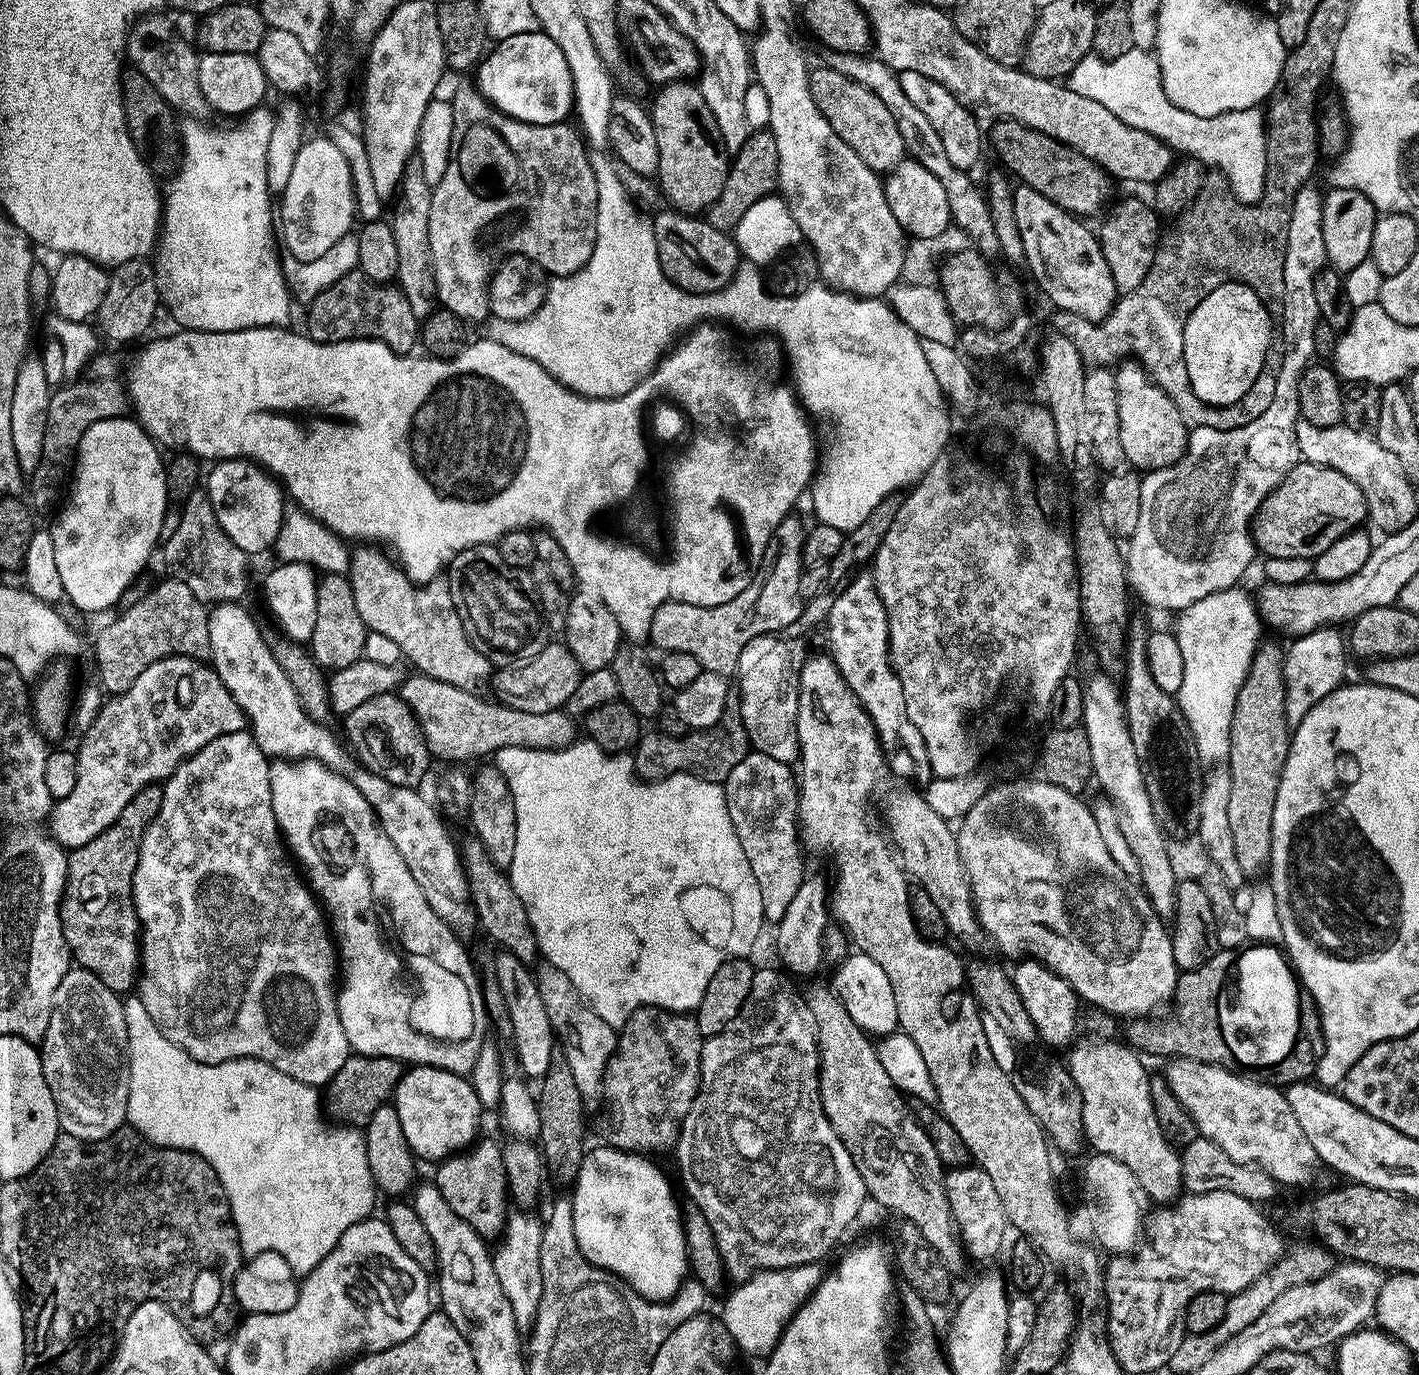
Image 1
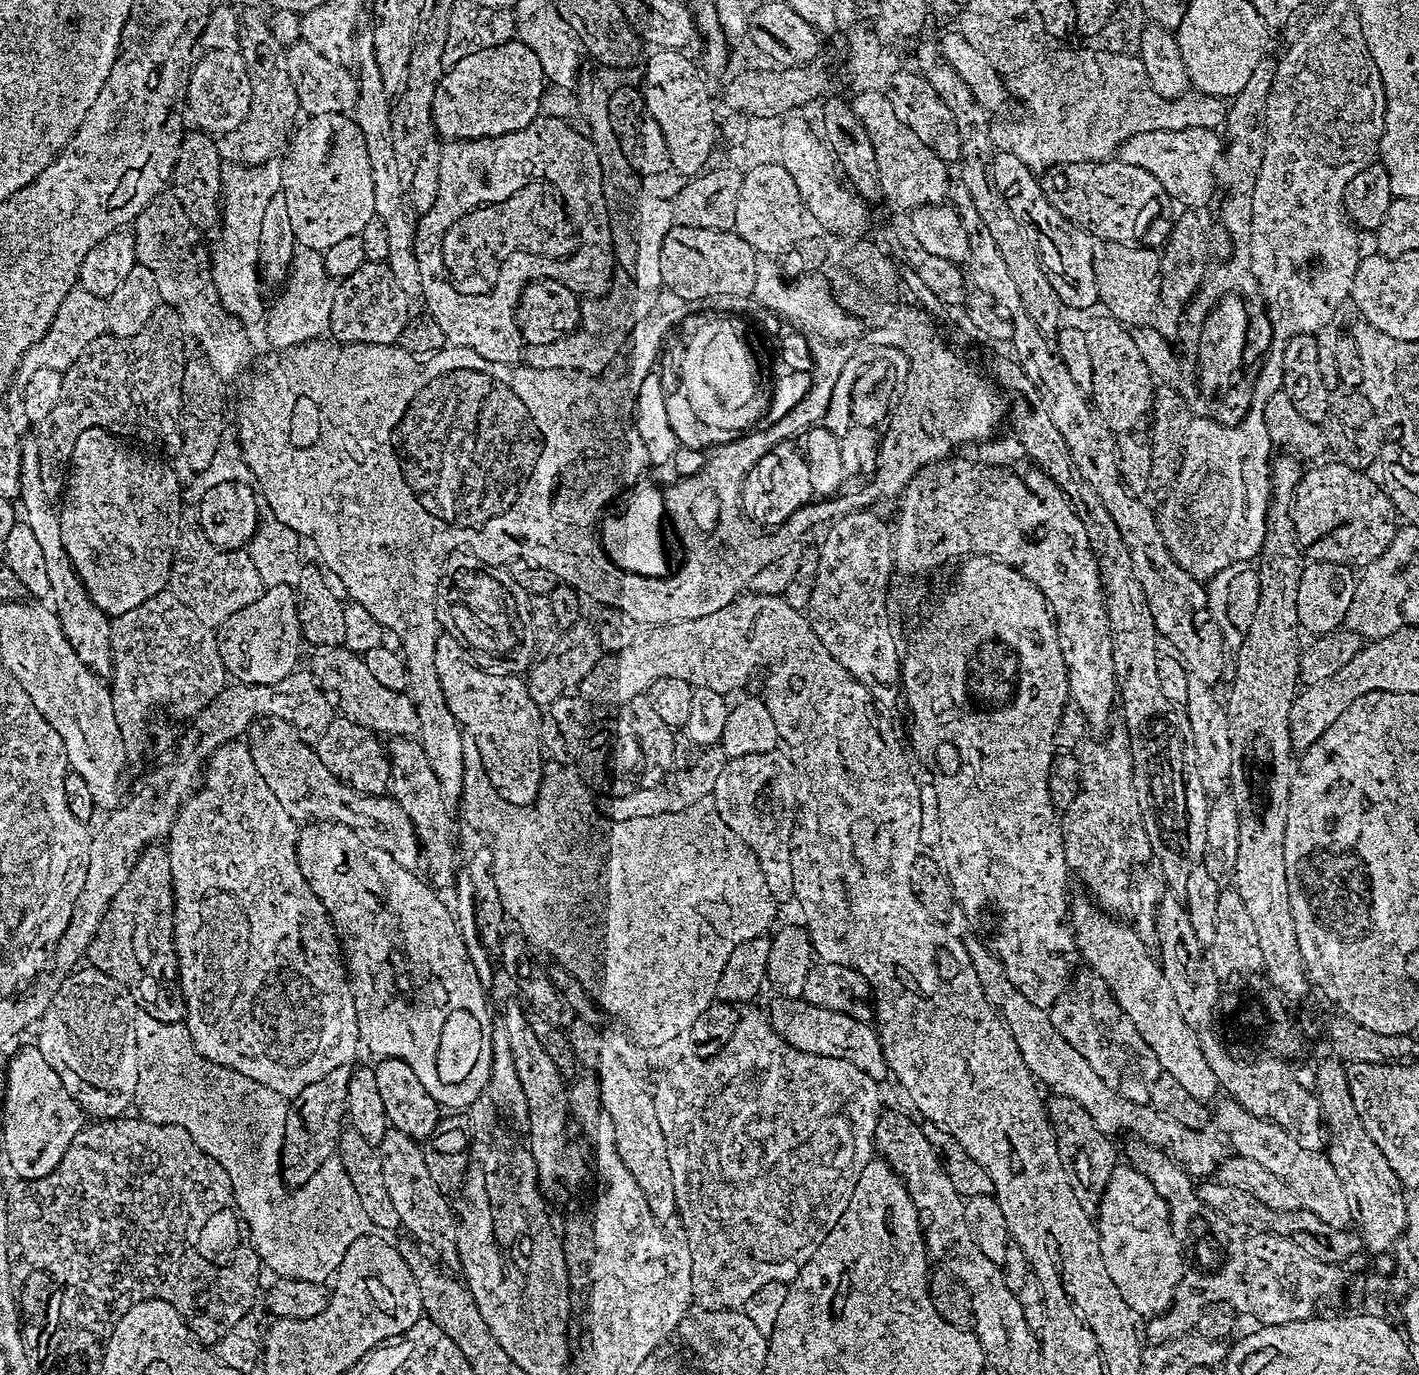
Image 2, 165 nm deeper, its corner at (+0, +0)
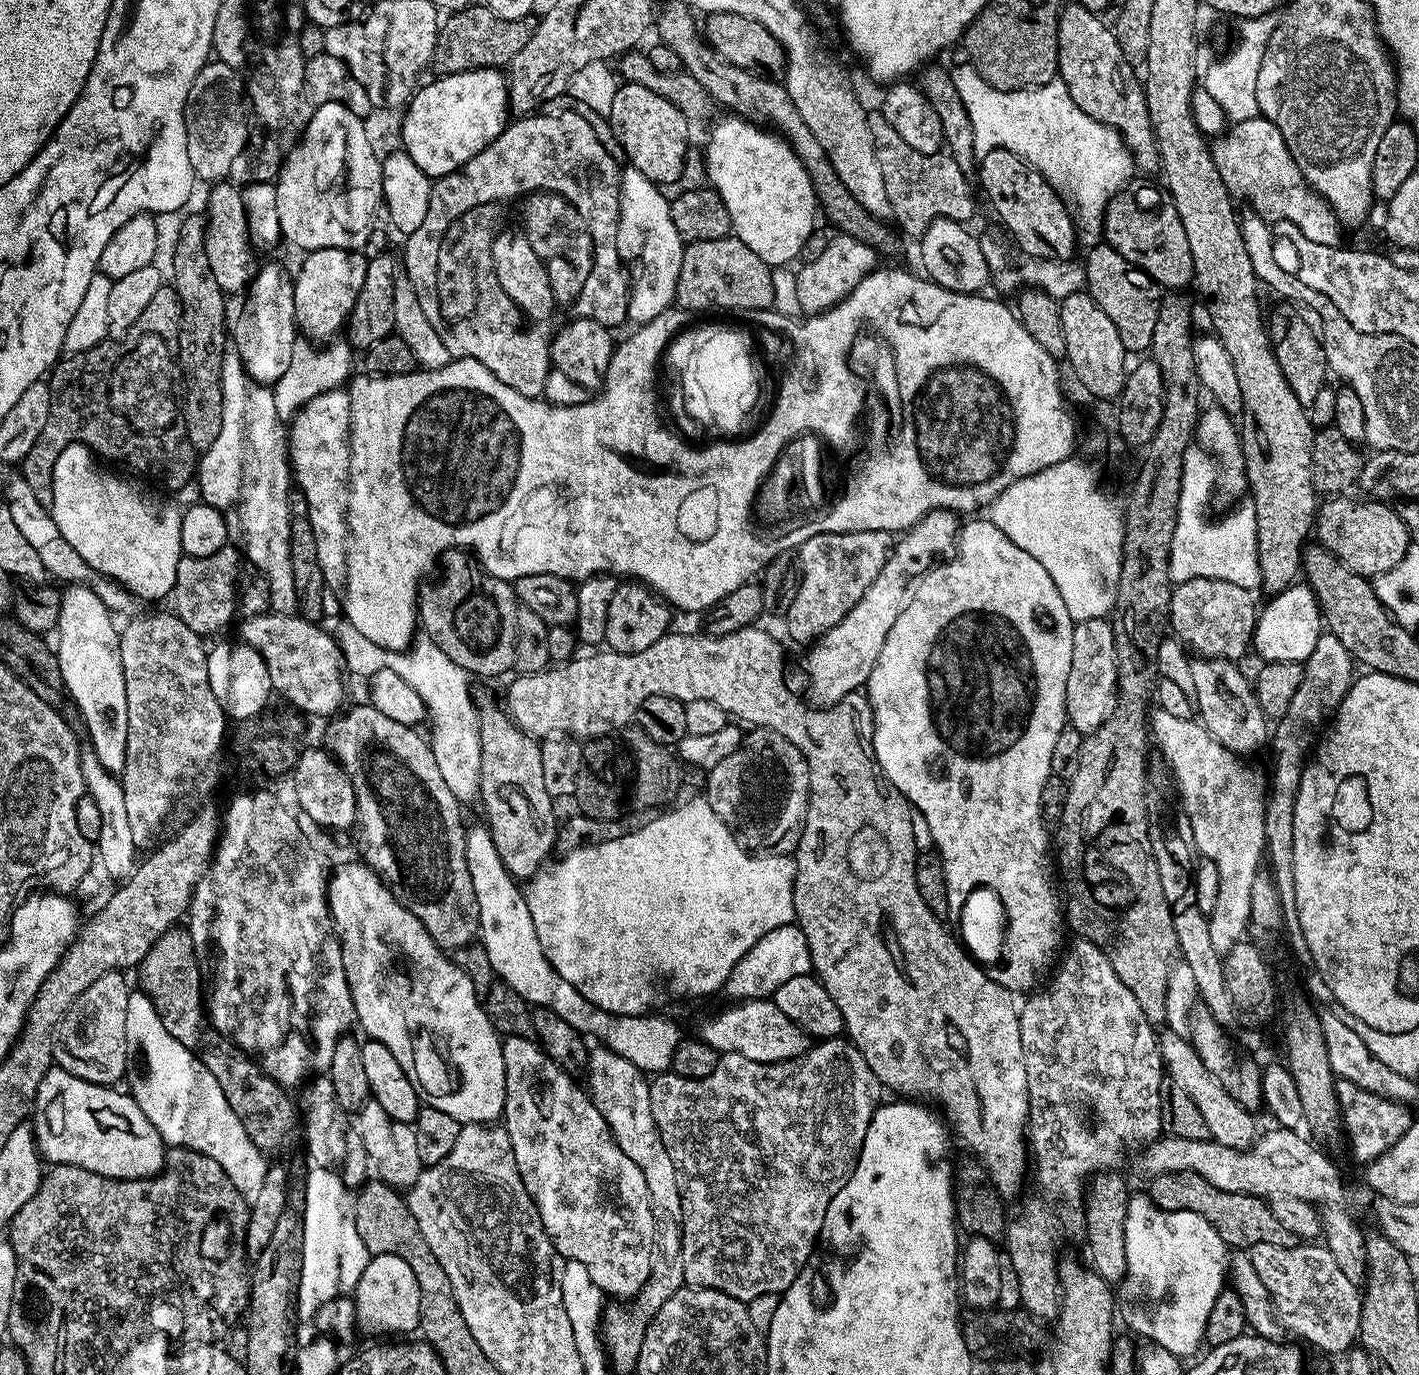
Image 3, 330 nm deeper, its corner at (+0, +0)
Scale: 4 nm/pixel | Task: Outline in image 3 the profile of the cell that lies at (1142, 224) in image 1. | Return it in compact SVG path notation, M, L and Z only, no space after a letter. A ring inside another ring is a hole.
M1100 242L1097 248L1088 252L1088 261L1083 261L1084 283L1086 291L1094 303L1106 313L1106 318L1114 322L1114 330L1118 330L1118 338L1122 338L1122 346L1129 353L1147 353L1154 338L1154 322L1158 322L1158 310L1162 289L1155 280L1145 274L1141 268L1135 268L1118 250L1114 250L1106 242Z

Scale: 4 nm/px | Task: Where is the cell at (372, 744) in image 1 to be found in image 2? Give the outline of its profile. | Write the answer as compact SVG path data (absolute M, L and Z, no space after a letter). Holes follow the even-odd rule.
M343 714L337 715L330 722L330 726L326 726L322 738L314 742L314 747L321 762L339 780L349 784L357 792L365 792L367 796L382 796L387 793L391 776L388 750L385 741L366 726Z

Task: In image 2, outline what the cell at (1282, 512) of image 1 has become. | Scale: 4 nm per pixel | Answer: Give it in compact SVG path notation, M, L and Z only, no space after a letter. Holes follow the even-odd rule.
M1329 462L1330 464L1317 463L1317 468L1308 468L1303 473L1300 481L1297 484L1296 492L1292 496L1292 518L1294 534L1296 535L1296 541L1300 545L1300 551L1307 557L1309 561L1321 560L1322 562L1338 562L1339 564L1347 564L1349 566L1365 566L1374 562L1384 550L1391 544L1391 540L1395 536L1395 532L1398 527L1398 517L1396 515L1396 508L1390 502L1388 493L1384 491L1383 487L1379 483L1376 484L1371 480L1367 471L1360 471L1358 469L1352 469L1348 465L1340 464L1337 462Z

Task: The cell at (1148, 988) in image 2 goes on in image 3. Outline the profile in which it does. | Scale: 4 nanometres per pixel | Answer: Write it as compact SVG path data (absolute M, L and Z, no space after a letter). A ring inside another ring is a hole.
M1165 1031L1159 1037L1160 1058L1164 1061L1167 1079L1176 1083L1180 1089L1186 1090L1187 1096L1193 1100L1194 1106L1198 1106L1202 1118L1206 1118L1206 1127L1210 1130L1210 1137L1218 1141L1222 1146L1230 1146L1241 1150L1251 1149L1258 1139L1256 1132L1256 1120L1249 1109L1244 1108L1234 1097L1206 1070L1206 1062L1194 1049L1185 1037L1172 1031Z

